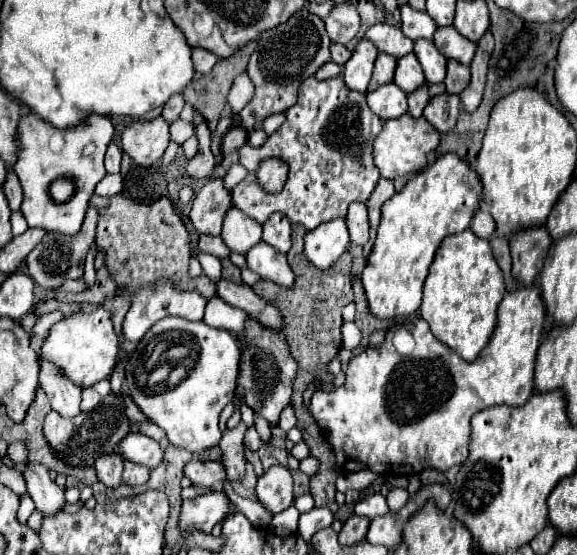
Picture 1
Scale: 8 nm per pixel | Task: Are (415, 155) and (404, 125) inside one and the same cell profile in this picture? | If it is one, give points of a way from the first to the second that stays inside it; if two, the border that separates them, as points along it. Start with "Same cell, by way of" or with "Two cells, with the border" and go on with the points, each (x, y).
Same cell, by way of (401, 141)

